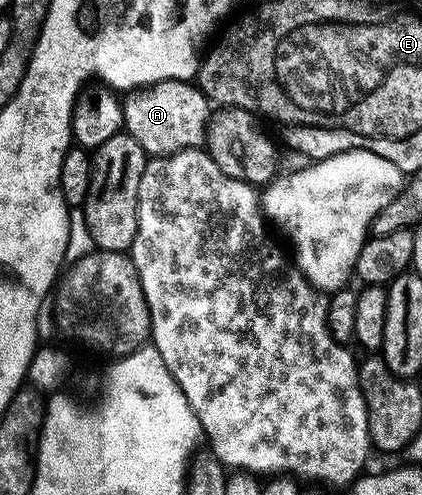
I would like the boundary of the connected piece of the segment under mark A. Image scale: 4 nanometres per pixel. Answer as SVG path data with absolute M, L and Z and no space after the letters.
M160 80L132 89L126 96L129 97L123 100L124 131L135 138L150 157L167 156L184 148L201 148L204 145L211 104L200 87L183 80Z

